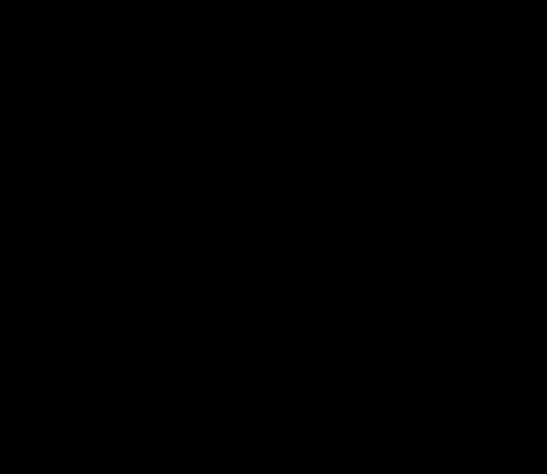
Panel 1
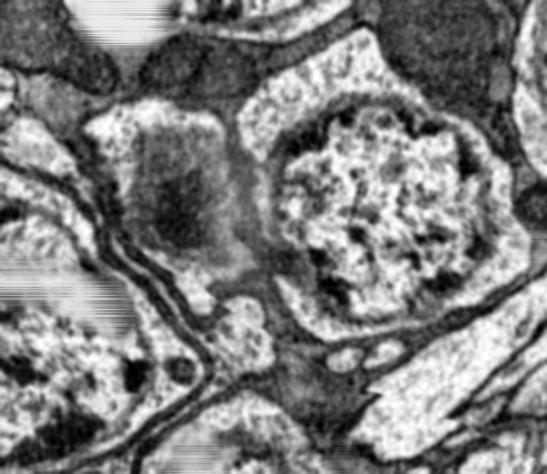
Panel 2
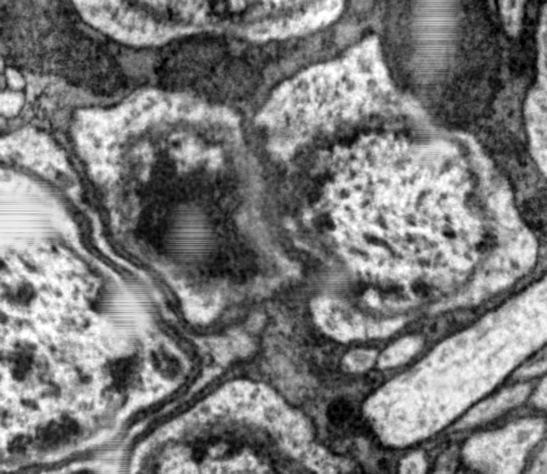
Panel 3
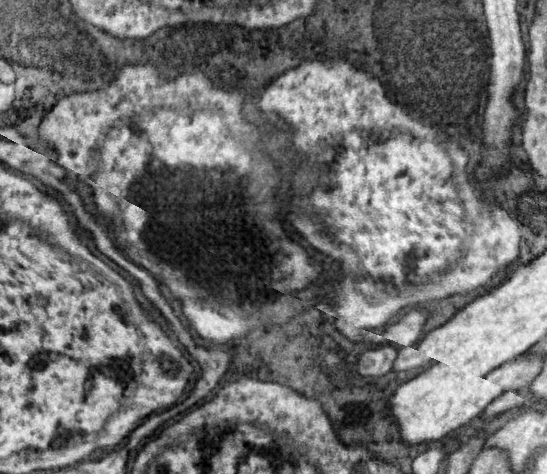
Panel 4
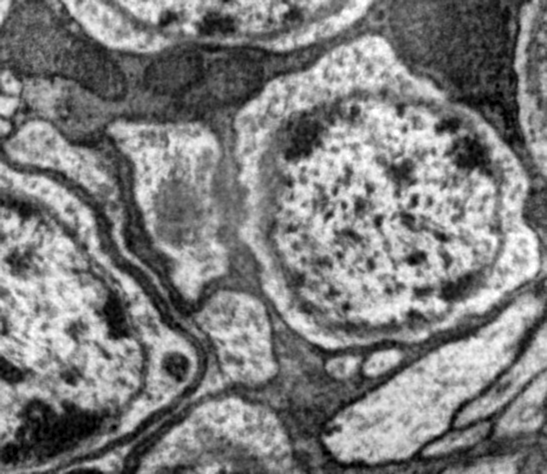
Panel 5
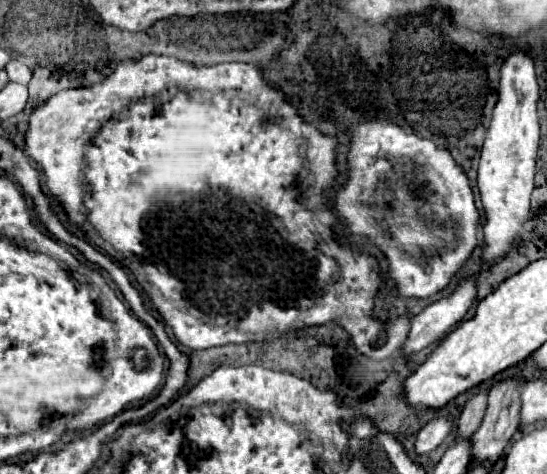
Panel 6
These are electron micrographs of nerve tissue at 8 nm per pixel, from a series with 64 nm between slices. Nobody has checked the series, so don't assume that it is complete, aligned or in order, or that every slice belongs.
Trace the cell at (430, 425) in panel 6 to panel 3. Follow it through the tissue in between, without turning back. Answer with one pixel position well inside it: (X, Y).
(414, 467)

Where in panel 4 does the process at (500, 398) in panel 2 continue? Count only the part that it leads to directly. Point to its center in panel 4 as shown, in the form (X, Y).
(521, 372)

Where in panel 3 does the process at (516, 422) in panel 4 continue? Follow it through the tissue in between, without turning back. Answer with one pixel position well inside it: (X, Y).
(500, 452)

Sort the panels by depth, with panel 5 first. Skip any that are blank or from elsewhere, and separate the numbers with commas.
5, 2, 3, 4, 6

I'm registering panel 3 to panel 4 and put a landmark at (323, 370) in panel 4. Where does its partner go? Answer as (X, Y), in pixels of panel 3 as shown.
(312, 364)

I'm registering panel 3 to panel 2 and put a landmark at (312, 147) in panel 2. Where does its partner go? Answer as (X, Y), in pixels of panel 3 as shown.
(319, 151)

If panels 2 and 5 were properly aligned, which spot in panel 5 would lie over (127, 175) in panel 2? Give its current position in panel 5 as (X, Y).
(134, 179)

